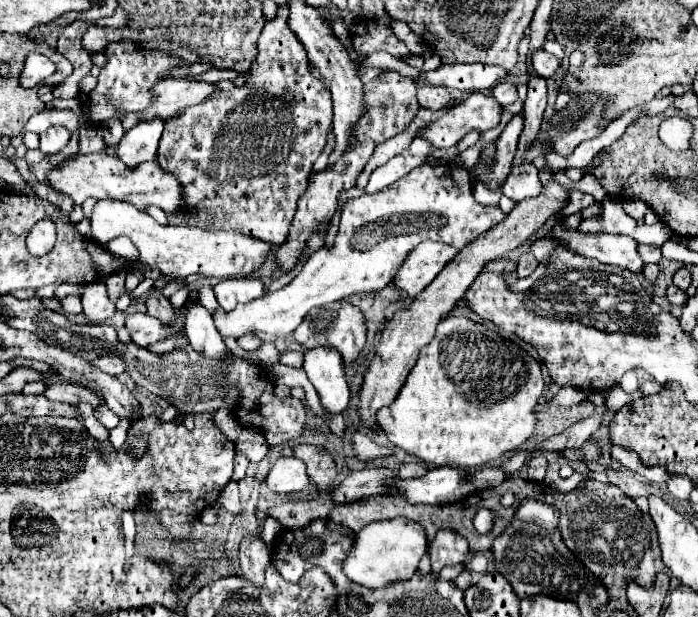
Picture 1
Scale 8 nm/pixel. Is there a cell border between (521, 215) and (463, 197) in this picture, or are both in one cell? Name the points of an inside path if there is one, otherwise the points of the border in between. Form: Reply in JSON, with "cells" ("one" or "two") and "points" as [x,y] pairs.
{"cells":"two","points":[[458,250],[461,250],[481,233],[498,225],[505,216]]}

